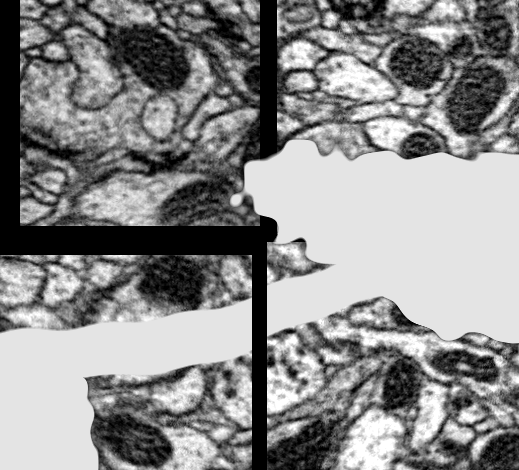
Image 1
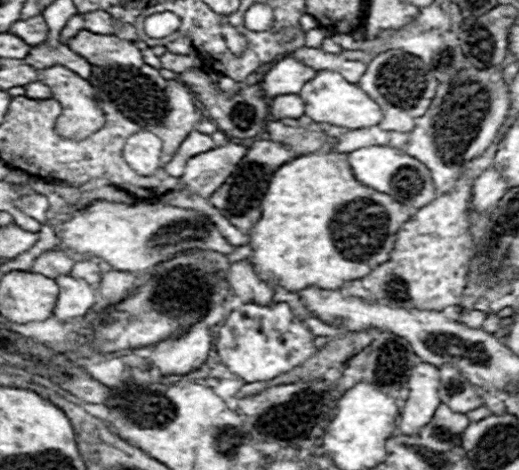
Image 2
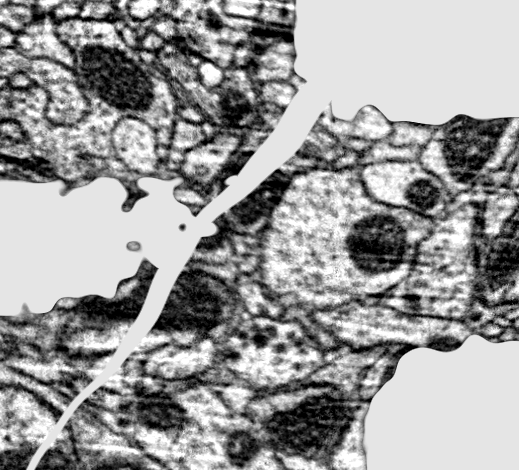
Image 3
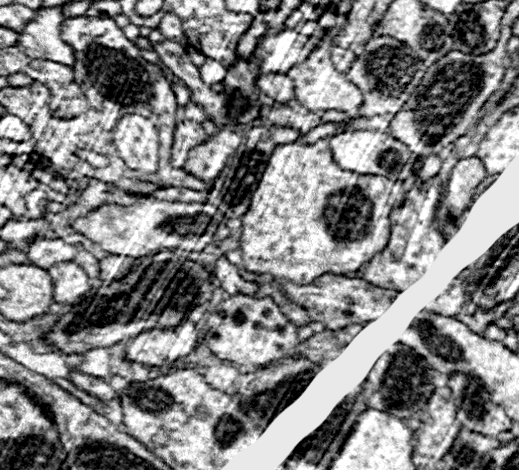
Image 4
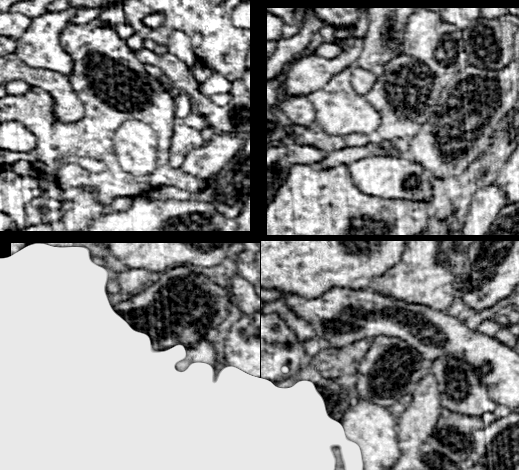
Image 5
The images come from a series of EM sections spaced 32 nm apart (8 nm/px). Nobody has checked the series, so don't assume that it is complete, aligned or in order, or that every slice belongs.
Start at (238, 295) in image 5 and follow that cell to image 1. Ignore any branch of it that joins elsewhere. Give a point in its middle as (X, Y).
(234, 274)

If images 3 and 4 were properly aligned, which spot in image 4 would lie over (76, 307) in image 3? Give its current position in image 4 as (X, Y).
(74, 304)

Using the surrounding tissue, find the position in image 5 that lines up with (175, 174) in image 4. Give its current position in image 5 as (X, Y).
(169, 174)

